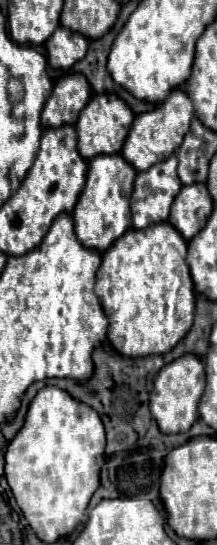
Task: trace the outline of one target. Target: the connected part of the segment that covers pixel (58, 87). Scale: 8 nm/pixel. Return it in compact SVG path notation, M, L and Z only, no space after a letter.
M66 74L54 84L54 92L42 110L42 126L58 128L76 124L80 110L88 104L92 88L82 74Z

